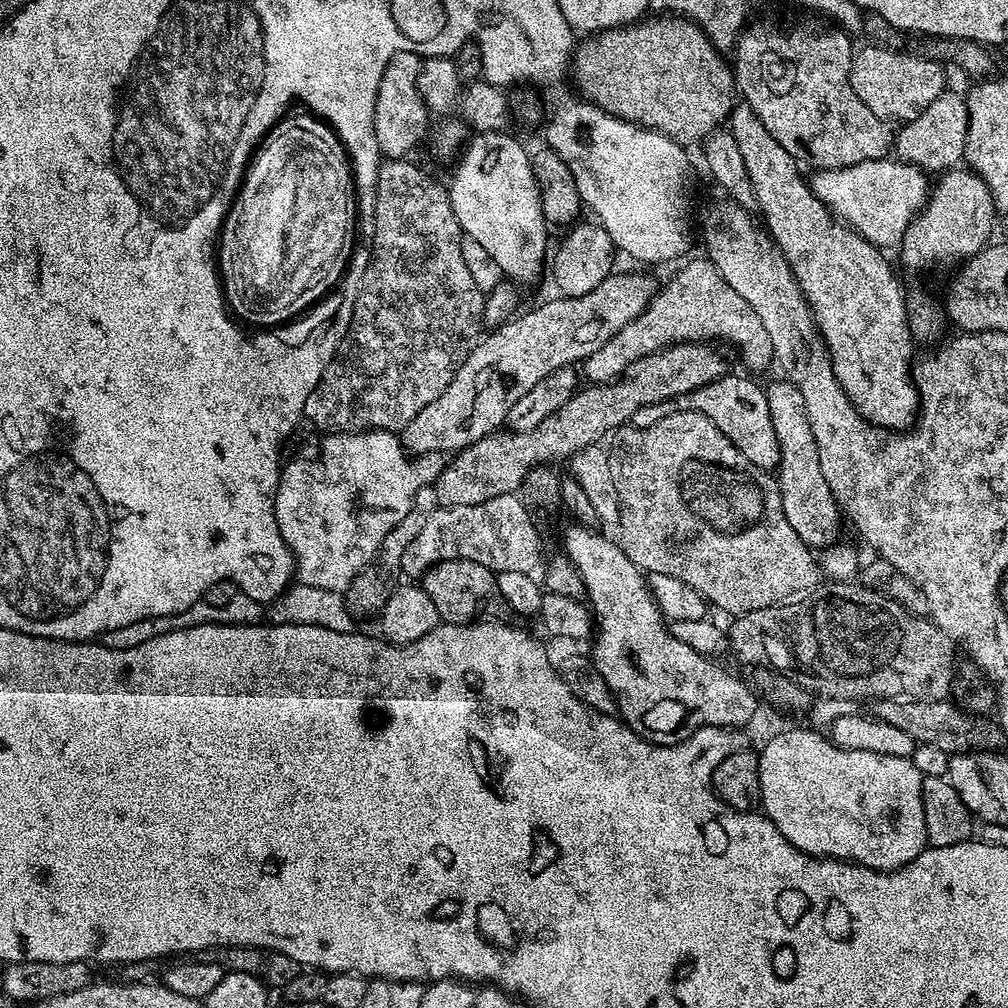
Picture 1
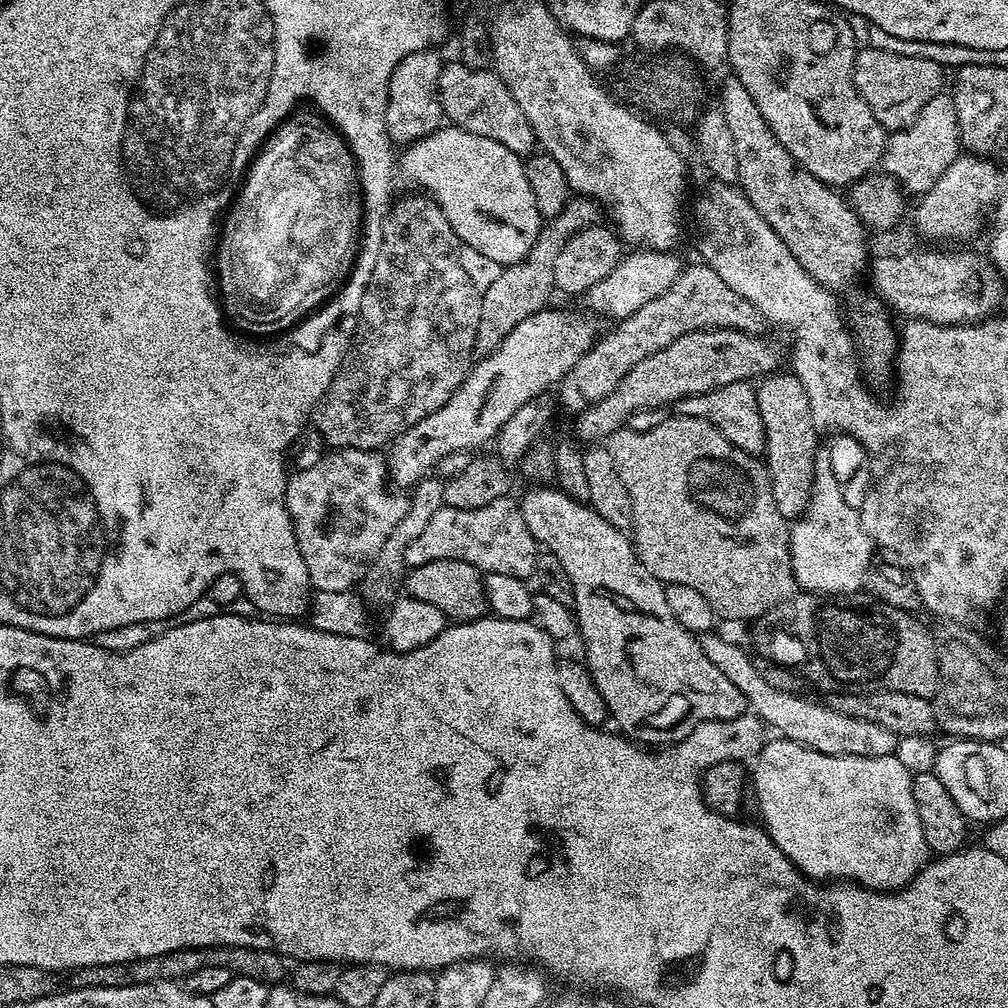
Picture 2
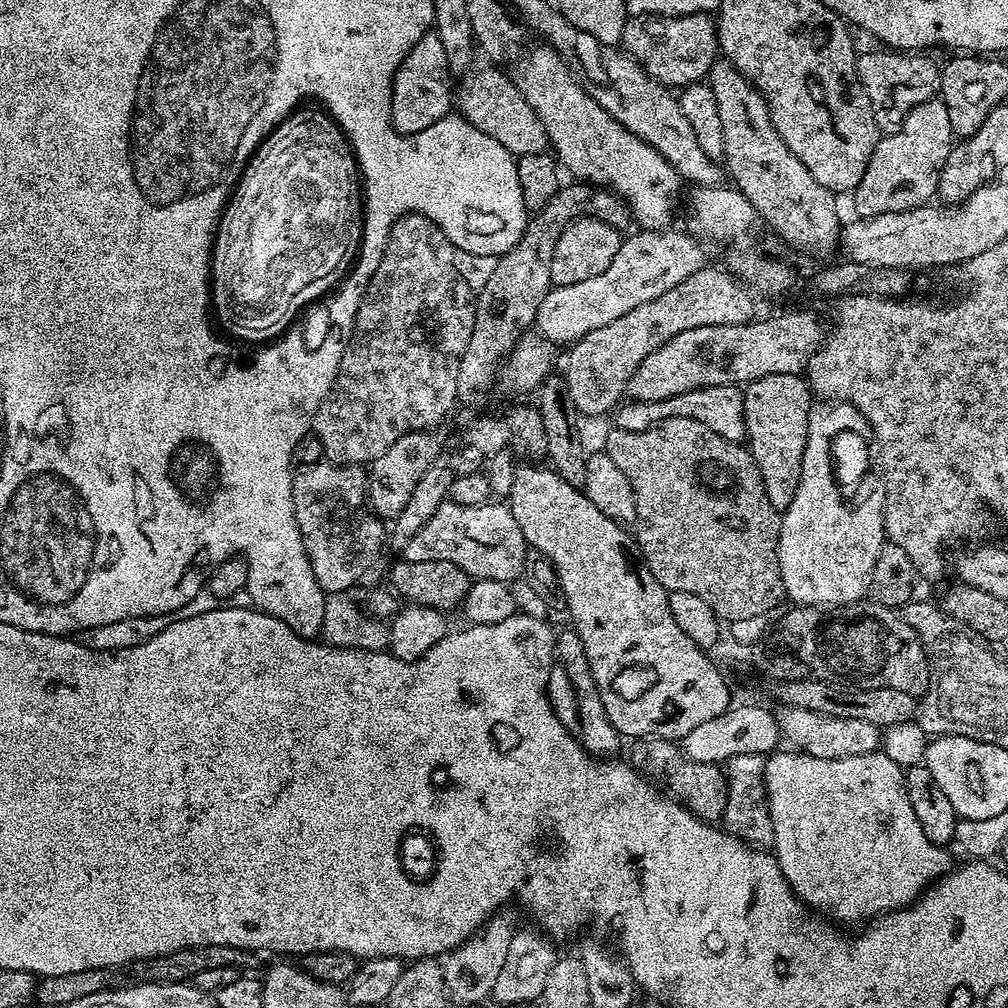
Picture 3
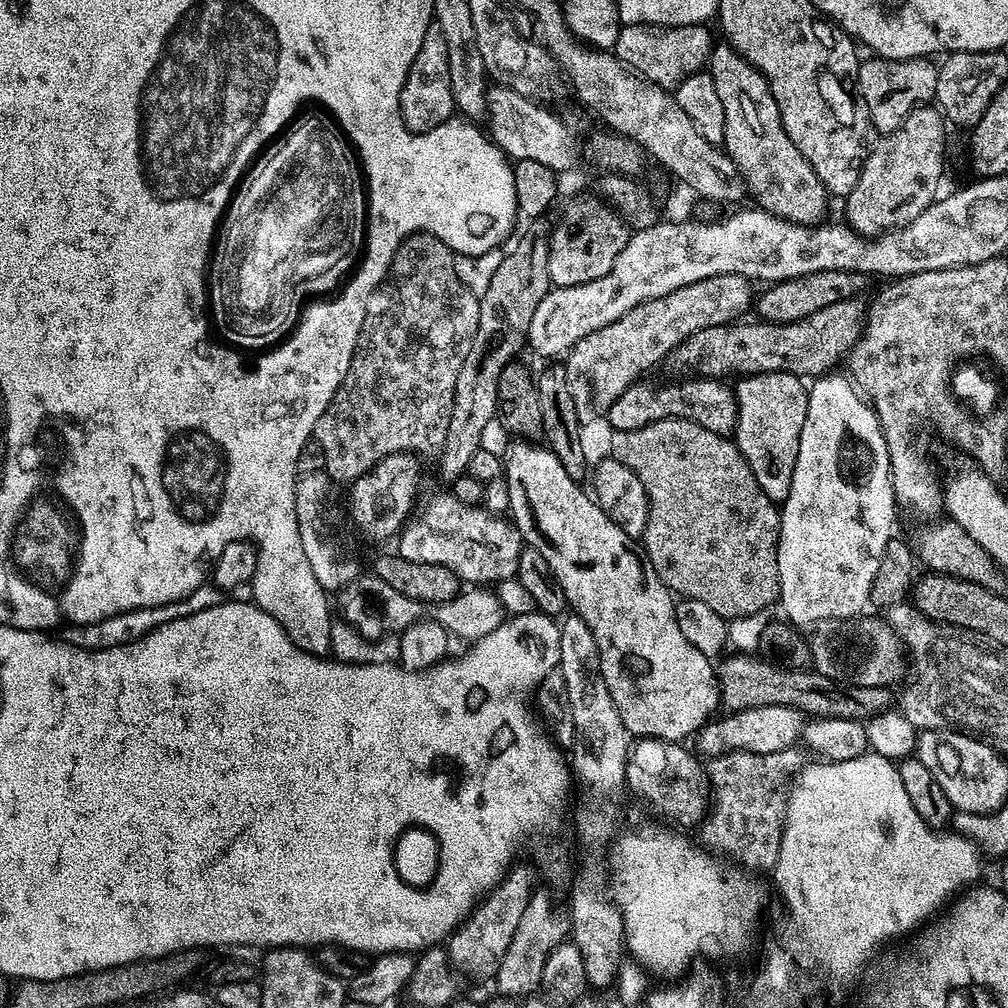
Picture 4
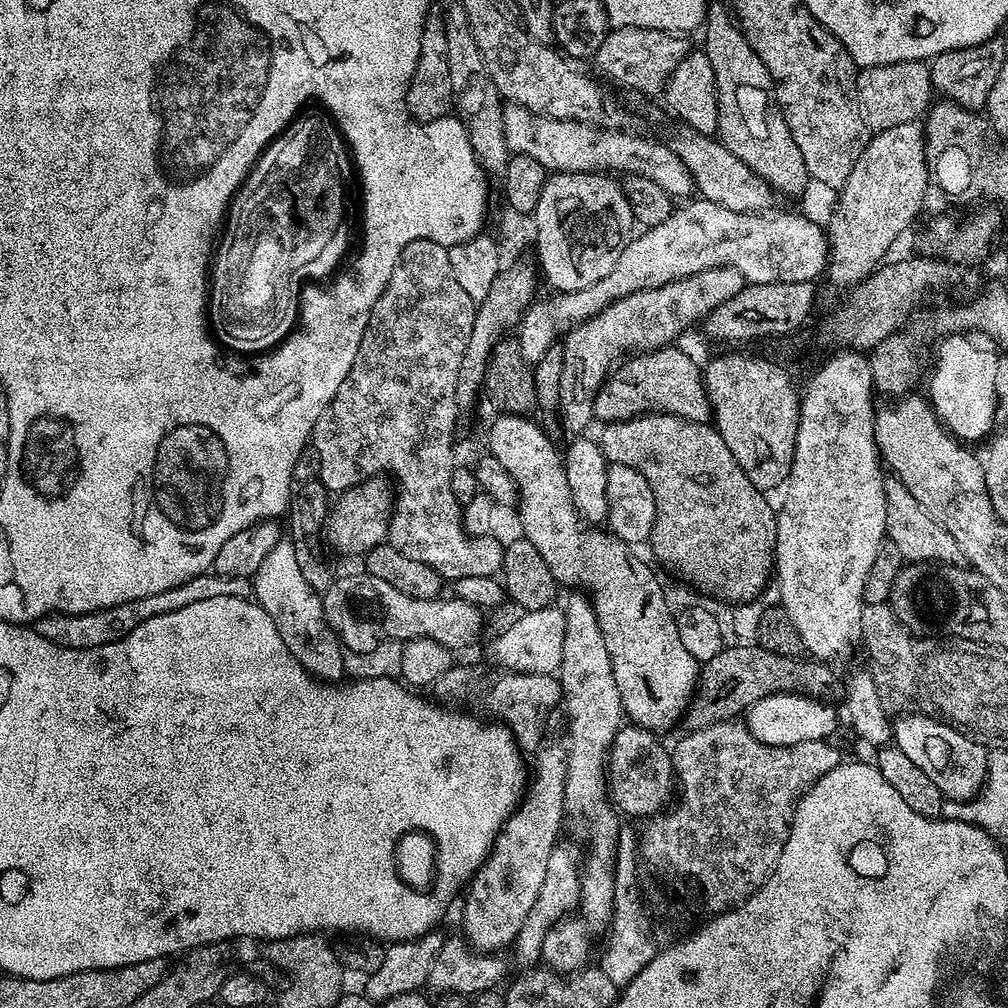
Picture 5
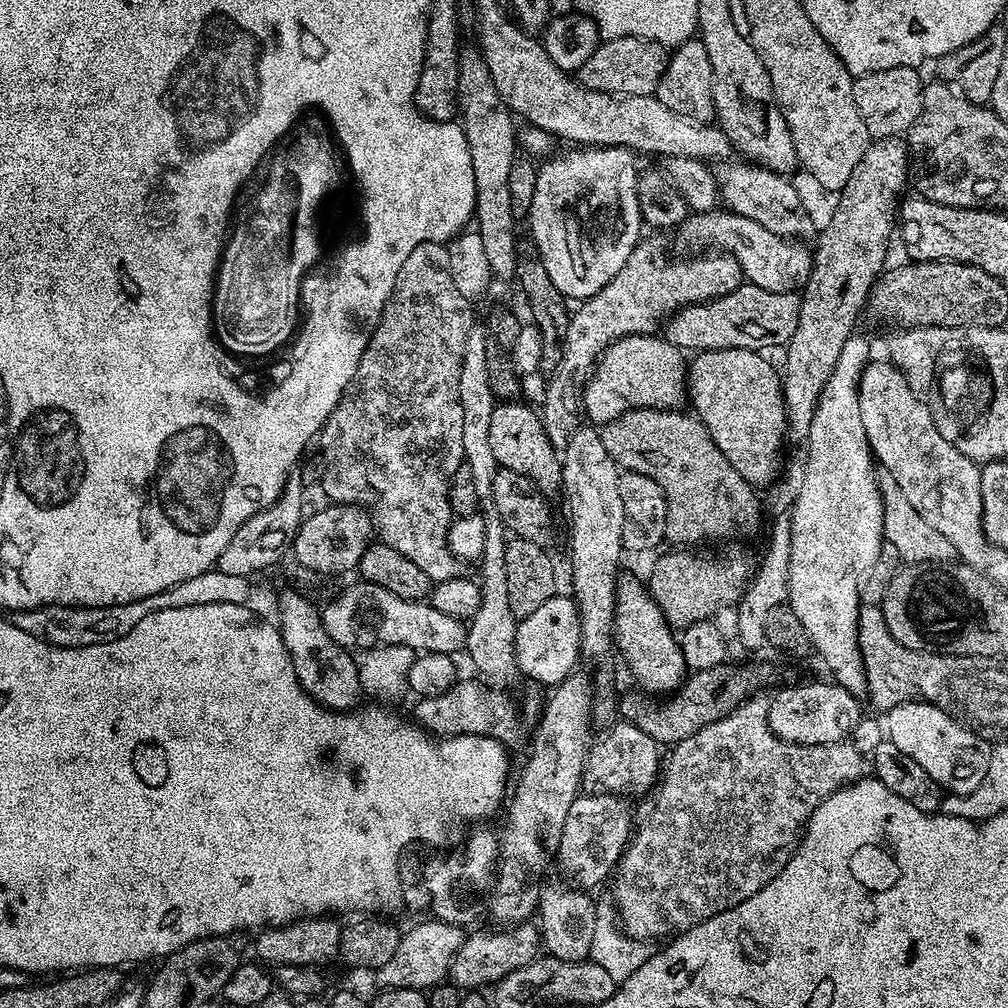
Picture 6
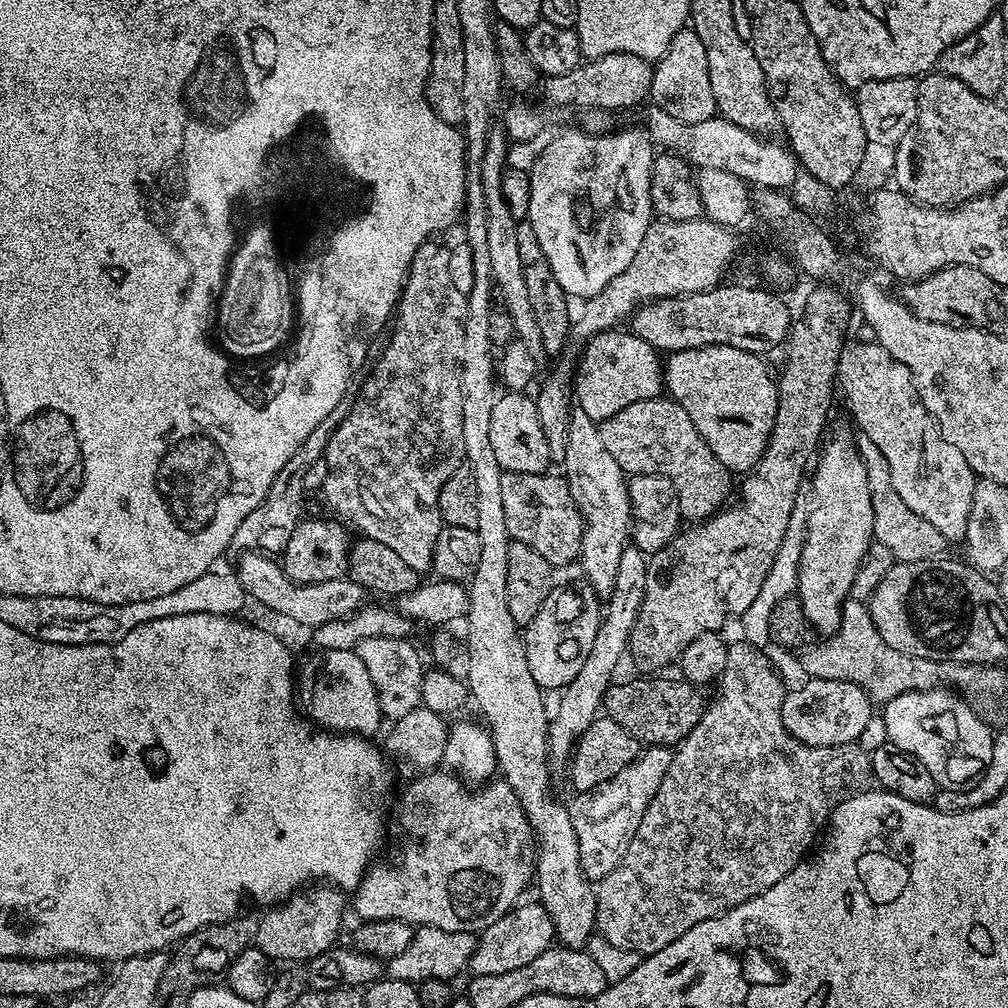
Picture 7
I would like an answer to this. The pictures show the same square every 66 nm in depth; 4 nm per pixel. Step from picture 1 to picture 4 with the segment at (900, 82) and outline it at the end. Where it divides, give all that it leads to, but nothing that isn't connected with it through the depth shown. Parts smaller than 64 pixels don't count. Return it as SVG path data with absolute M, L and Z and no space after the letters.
M928 58L919 60L861 59L856 87L860 89L860 97L866 102L868 116L877 133L898 130L898 126L902 126L902 122L915 108L927 105L935 97L938 86L938 68L935 63L933 65L932 63L933 61Z

